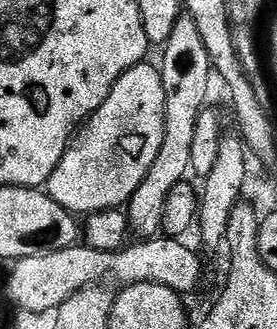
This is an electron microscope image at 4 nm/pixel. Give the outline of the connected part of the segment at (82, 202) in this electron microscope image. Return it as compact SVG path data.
M141 64L130 68L114 84L110 96L98 107L82 129L73 137L68 151L62 156L58 168L49 176L46 192L62 208L77 216L97 214L103 210L115 210L127 204L134 192L146 179L147 172L155 162L162 148L164 136L164 113L166 92L163 90L163 76L154 65Z

